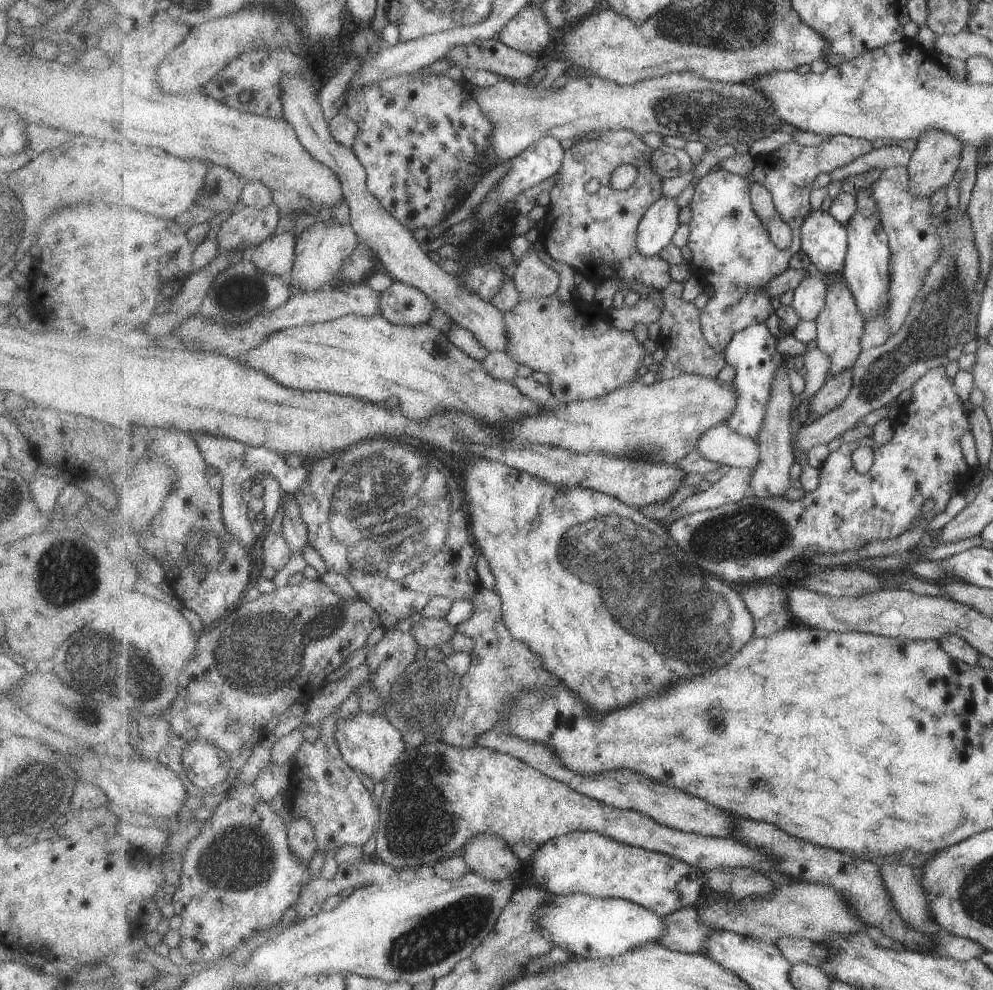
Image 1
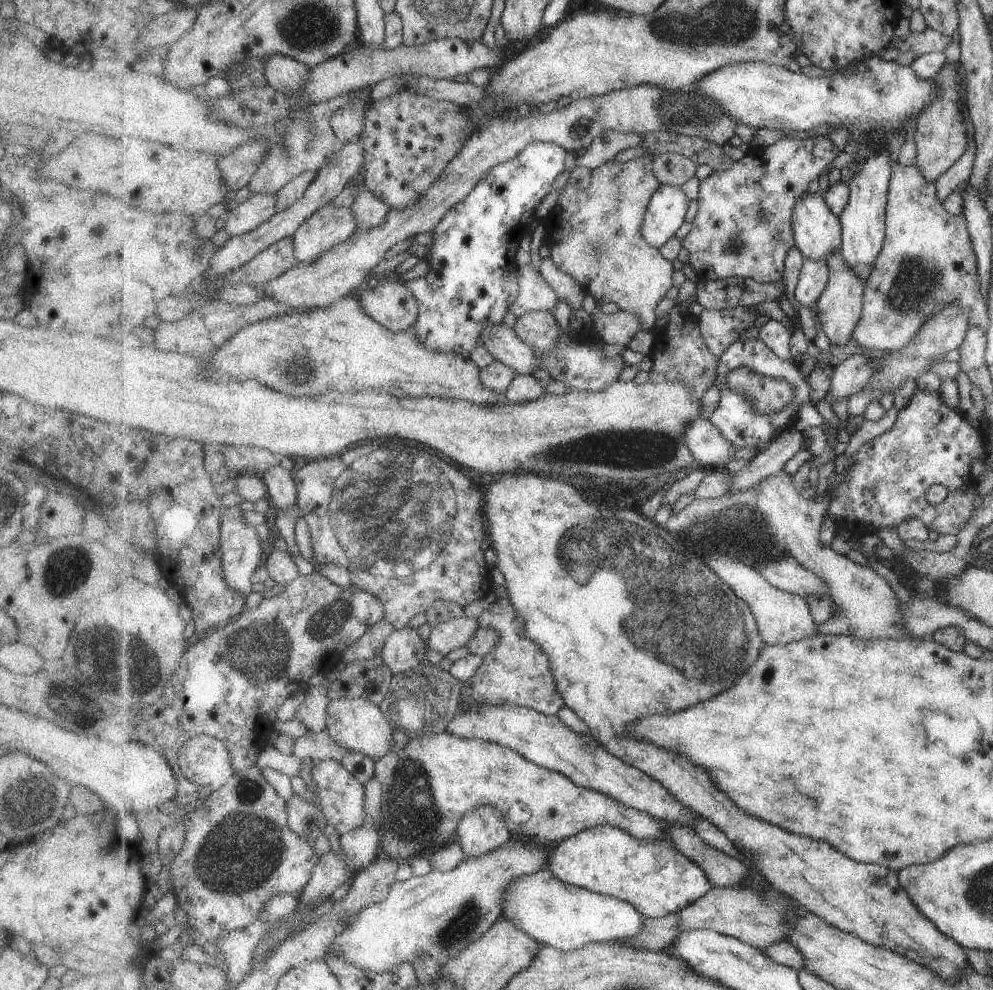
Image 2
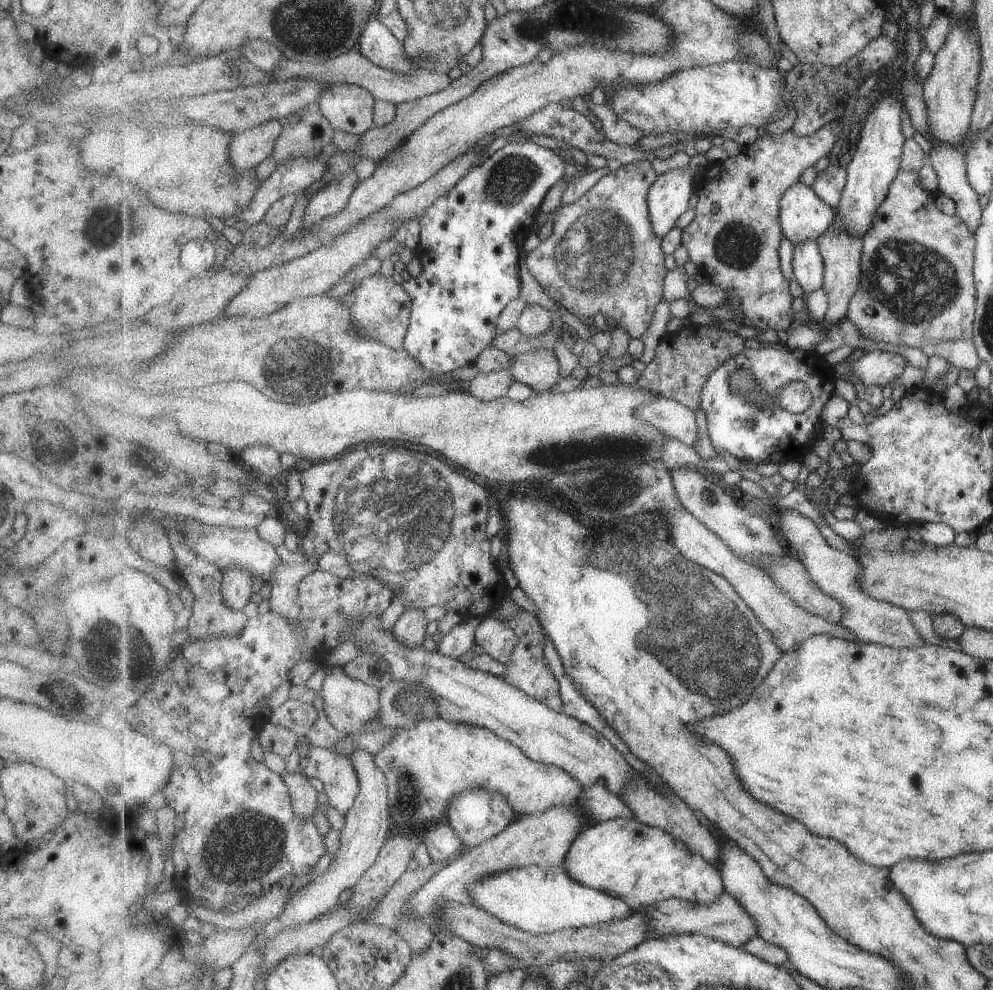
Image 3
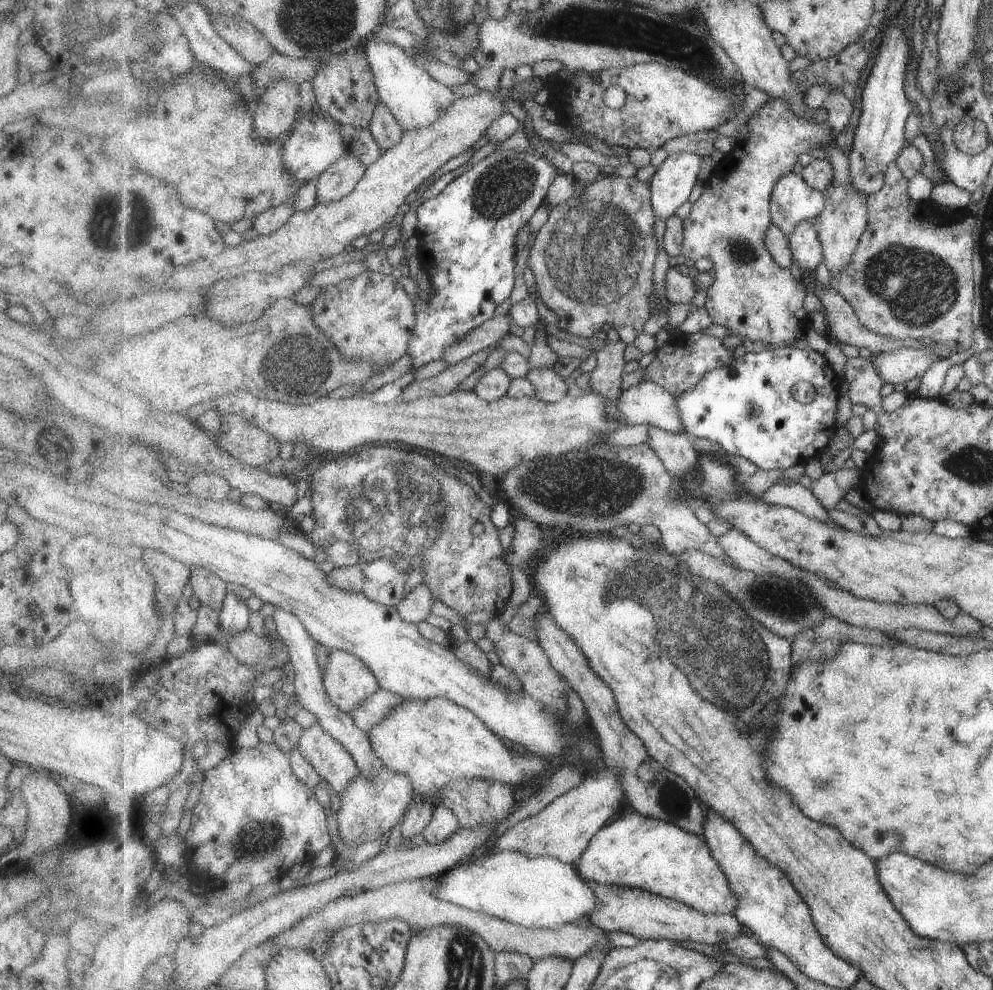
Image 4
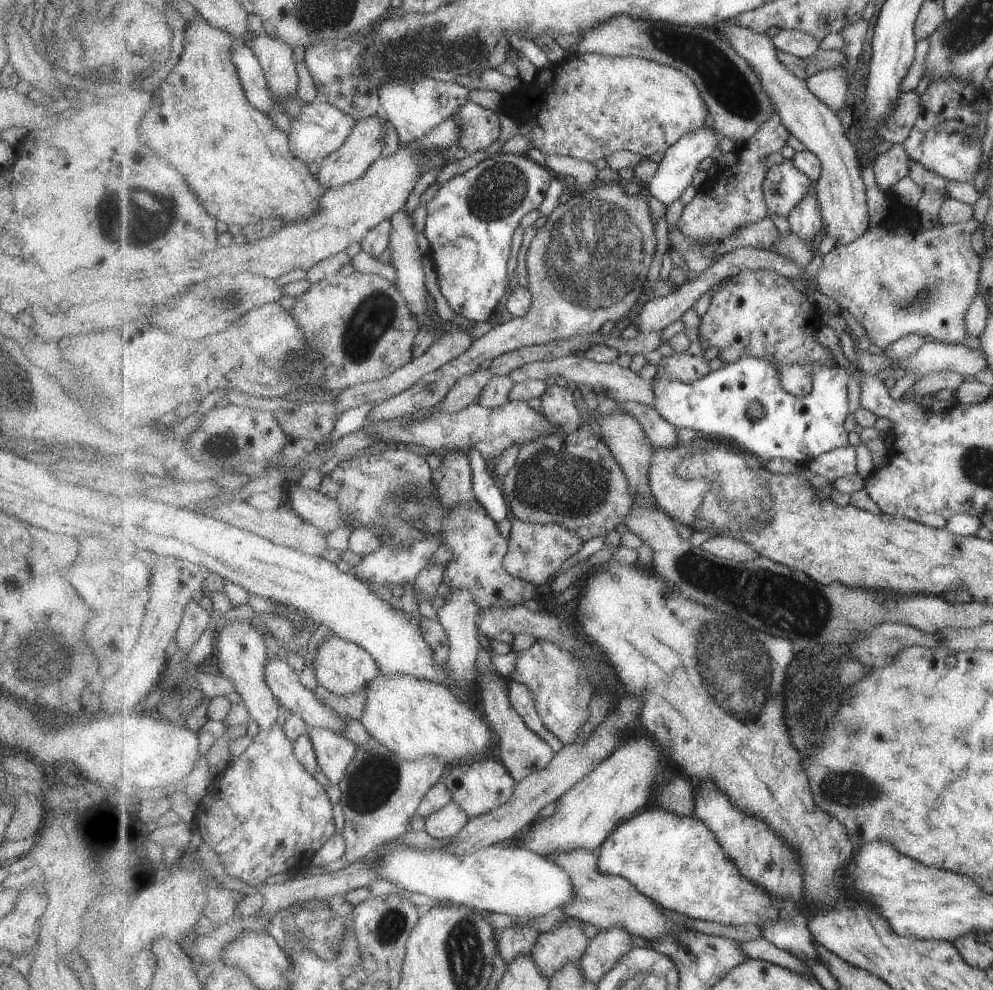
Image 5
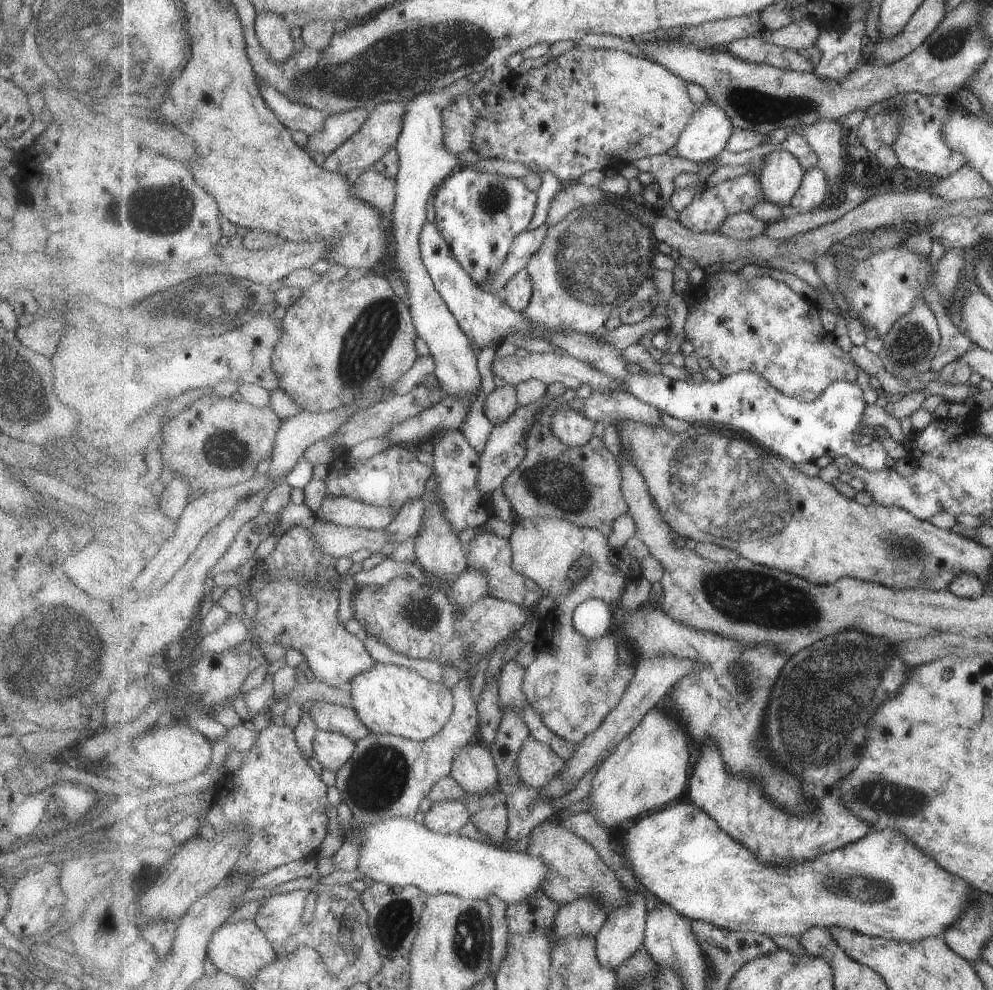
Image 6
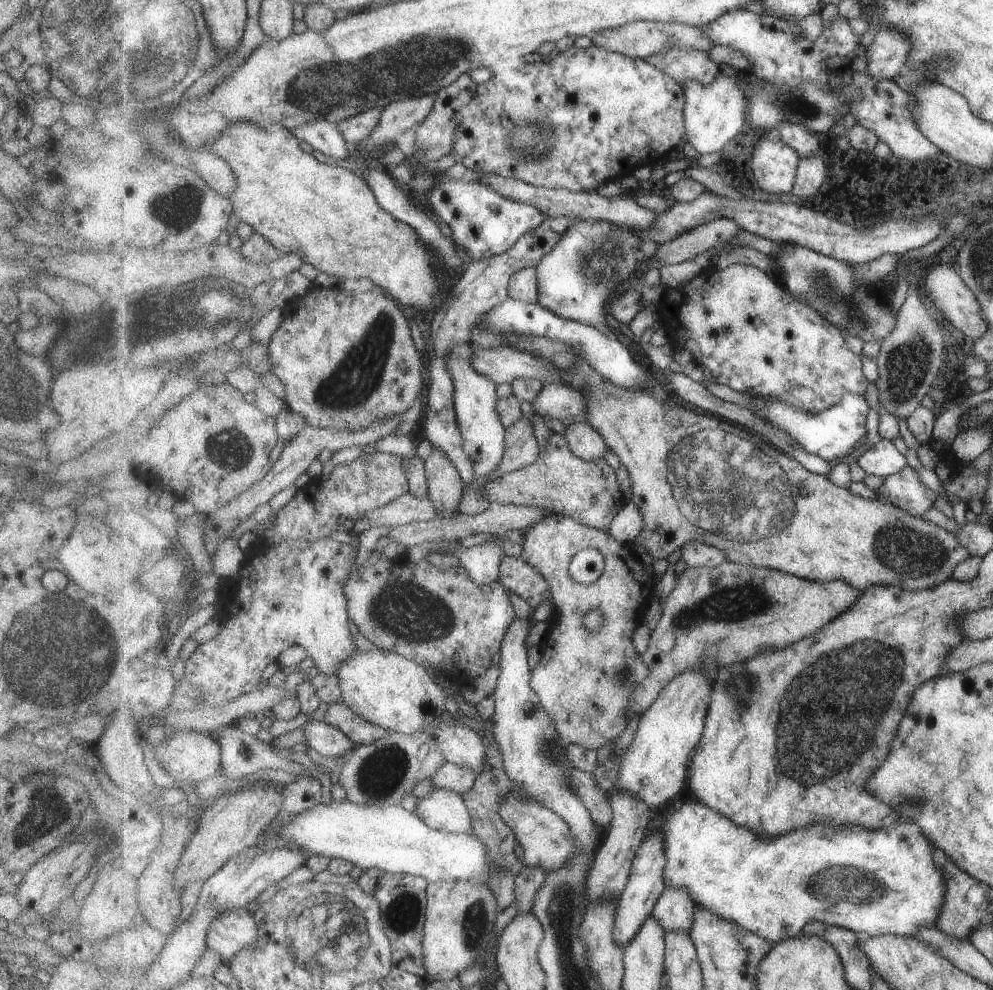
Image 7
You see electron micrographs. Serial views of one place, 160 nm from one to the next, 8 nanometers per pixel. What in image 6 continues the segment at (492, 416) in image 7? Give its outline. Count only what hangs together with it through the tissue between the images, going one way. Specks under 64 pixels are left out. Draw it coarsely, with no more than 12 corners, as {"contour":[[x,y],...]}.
{"contour":[[465,77],[405,102],[391,216],[393,262],[446,396],[481,392],[479,353],[437,290],[420,236],[431,190],[460,166],[443,109]]}

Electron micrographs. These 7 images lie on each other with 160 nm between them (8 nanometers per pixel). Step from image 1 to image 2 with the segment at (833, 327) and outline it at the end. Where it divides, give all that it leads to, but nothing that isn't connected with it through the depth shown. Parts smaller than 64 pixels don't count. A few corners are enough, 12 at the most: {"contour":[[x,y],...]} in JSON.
{"contour":[[841,250],[826,256],[830,279],[818,320],[833,345],[851,342],[866,282]]}

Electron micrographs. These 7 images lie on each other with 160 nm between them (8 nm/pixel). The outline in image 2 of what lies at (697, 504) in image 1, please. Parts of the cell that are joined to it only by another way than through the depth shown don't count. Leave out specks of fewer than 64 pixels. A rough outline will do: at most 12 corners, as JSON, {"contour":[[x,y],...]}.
{"contour":[[790,429],[755,454],[749,466],[733,473],[729,493],[783,471],[805,446]]}

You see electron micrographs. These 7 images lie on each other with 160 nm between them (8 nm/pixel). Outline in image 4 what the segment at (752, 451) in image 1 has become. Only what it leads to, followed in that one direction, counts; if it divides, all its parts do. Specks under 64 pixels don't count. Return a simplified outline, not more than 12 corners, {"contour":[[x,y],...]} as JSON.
{"contour":[[631,385],[617,403],[629,425],[686,430],[674,394]]}

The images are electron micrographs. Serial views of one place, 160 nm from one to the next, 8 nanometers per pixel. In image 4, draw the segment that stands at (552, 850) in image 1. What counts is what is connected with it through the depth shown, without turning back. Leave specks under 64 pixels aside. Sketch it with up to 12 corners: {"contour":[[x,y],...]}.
{"contour":[[640,812],[607,823],[583,880],[736,913],[704,836]]}

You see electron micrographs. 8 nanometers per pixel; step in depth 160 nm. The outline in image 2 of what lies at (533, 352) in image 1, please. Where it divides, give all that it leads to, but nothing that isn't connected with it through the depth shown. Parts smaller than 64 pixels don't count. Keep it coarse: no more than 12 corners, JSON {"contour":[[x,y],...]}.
{"contour":[[551,311],[517,319],[515,332],[551,378],[599,392],[617,381],[591,334],[565,335]]}

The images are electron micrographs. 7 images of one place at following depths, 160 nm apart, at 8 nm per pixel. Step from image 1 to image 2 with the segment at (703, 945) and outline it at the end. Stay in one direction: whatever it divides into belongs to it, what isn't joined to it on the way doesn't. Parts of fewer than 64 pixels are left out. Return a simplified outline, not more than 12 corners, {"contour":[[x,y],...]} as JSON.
{"contour":[[677,913],[645,917],[643,930],[613,942],[669,953],[682,933]]}

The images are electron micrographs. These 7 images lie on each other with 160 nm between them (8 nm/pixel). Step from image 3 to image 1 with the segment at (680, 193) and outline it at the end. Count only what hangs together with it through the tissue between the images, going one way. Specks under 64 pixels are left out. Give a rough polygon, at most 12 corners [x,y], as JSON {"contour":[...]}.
{"contour":[[663,196],[639,224],[638,250],[659,256],[673,240],[681,208]]}

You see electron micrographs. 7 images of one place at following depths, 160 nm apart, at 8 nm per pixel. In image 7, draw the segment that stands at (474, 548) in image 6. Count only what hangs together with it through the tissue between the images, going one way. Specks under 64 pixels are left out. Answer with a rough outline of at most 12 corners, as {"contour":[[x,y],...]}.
{"contour":[[505,555],[498,580],[532,610],[553,602],[550,582],[523,558]]}

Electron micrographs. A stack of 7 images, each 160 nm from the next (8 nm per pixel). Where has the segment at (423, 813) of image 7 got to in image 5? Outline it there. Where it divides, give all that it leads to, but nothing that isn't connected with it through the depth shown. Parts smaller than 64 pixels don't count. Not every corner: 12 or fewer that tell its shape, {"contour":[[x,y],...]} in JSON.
{"contour":[[455,801],[425,819],[425,831],[443,840],[467,826]]}

